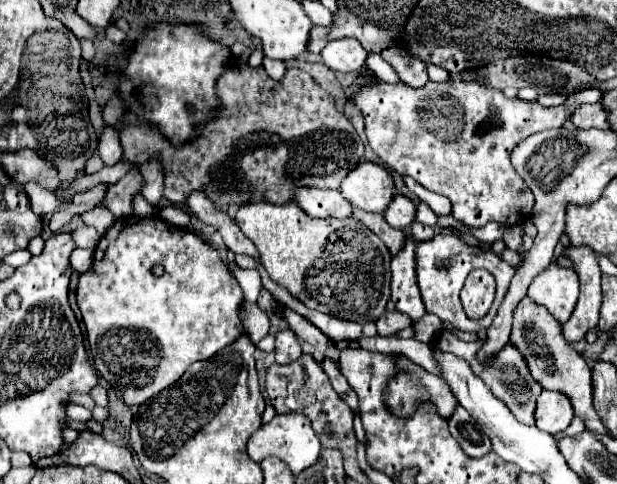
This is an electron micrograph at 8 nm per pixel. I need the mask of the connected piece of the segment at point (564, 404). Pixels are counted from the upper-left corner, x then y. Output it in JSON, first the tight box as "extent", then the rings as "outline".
{"extent":[535,390,573,434],"outline":[[[551,390],[541,392],[535,410],[537,428],[549,434],[559,434],[571,424],[571,418],[573,418],[573,406],[563,392],[551,392]]]}

